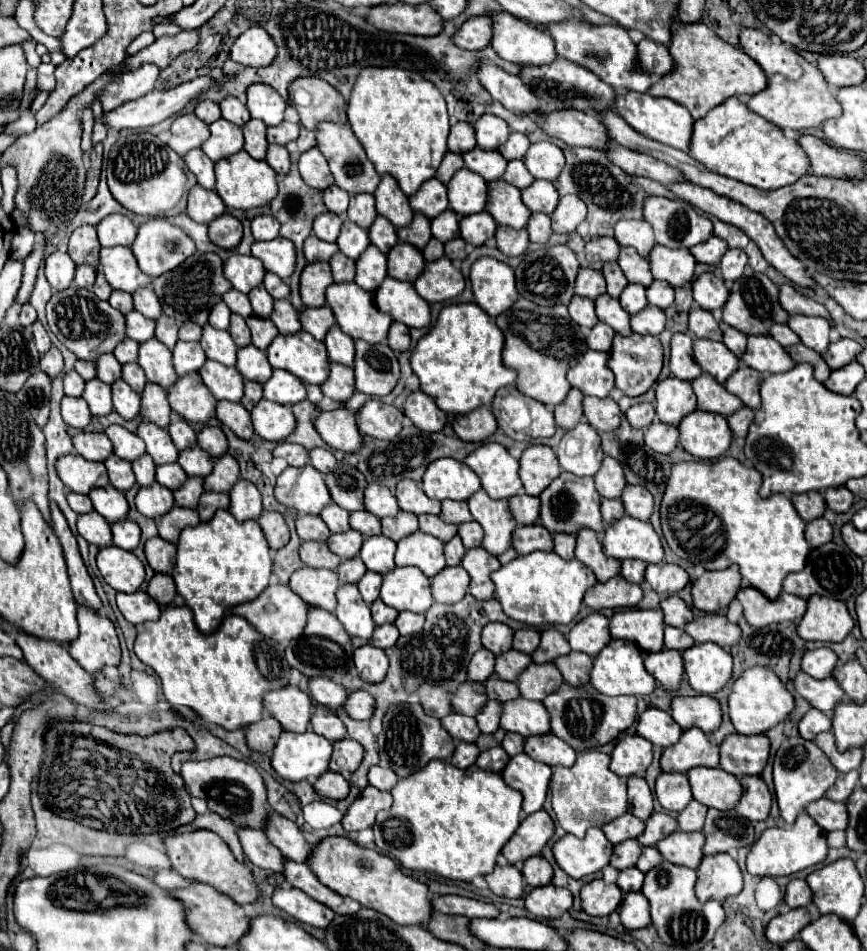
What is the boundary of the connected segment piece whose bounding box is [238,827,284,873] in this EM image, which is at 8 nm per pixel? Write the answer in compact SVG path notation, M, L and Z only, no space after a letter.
M240 827L238 829L238 837L242 843L242 849L246 853L246 857L262 867L262 869L270 869L274 873L282 873L282 853L266 839L264 831L260 829L252 829L252 827Z

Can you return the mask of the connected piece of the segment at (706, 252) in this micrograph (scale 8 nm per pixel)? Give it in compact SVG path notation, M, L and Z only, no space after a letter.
M712 235L708 241L694 245L692 255L696 257L698 263L706 263L706 265L718 265L722 255L728 251L728 243L724 239L718 239L716 235Z

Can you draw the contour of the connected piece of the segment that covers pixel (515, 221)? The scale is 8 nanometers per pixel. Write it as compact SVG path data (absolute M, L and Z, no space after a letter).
M504 179L488 183L486 211L496 219L498 225L508 225L514 229L524 229L532 215L520 199L520 189Z

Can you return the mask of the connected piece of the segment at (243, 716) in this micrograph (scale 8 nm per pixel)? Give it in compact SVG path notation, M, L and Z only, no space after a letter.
M168 607L158 621L144 623L138 629L138 637L134 643L134 653L138 659L152 667L156 675L162 679L162 693L170 705L184 705L194 709L206 723L216 723L228 731L244 729L250 723L262 719L262 697L268 691L282 689L290 681L290 665L284 657L284 645L274 639L262 637L246 619L232 615L232 619L224 619L222 627L216 633L204 635L194 625L194 615L190 607Z

